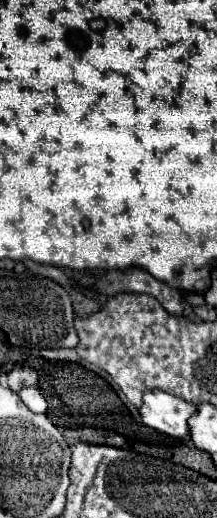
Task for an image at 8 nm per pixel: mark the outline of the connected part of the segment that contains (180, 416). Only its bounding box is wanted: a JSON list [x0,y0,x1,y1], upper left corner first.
[139,390,195,438]

